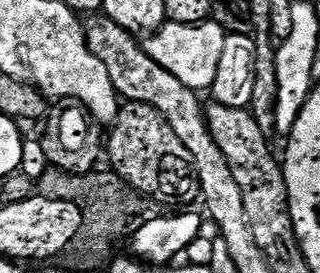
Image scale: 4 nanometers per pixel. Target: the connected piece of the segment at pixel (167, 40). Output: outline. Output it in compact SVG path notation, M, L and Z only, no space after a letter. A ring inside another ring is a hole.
M211 20L198 22L194 26L165 21L159 30L143 39L142 45L151 58L158 60L158 64L162 64L166 72L178 76L178 80L182 80L184 86L204 92L212 87L214 78L218 76L225 37L226 31Z

